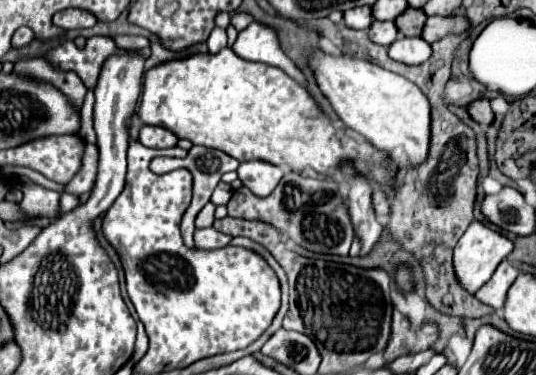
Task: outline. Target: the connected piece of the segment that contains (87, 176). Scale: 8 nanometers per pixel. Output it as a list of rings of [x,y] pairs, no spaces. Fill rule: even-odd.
[[[87,142],[87,150],[83,156],[83,168],[77,172],[77,176],[67,184],[65,192],[73,192],[73,194],[85,194],[95,186],[95,178],[97,178],[97,166],[99,166],[99,148],[97,144],[89,144]]]

